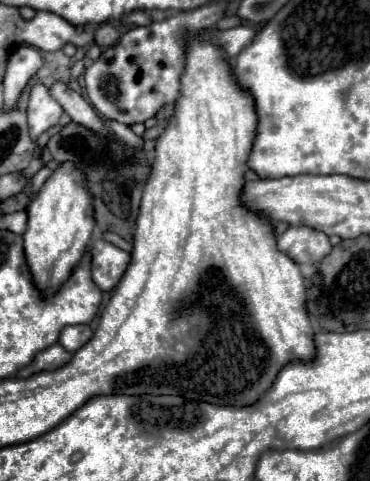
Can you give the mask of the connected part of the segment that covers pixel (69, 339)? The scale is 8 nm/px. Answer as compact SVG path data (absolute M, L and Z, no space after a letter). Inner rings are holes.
M74 325L74 327L64 327L64 329L62 329L58 343L60 343L66 351L74 353L74 351L78 351L90 337L92 337L92 329L90 329L88 325Z

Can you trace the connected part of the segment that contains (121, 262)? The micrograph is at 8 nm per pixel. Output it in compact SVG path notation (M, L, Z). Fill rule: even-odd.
M98 239L90 247L92 251L92 279L102 291L110 291L118 285L120 277L124 275L128 263L130 263L130 253L118 249L116 245Z

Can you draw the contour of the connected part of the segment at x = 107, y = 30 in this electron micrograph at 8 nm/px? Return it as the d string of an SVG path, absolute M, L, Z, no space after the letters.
M104 25L104 27L100 27L98 31L96 31L96 37L94 37L94 41L100 45L100 47L112 47L116 41L118 41L118 37L120 37L120 33L118 33L118 29L116 27L112 27L112 25Z

